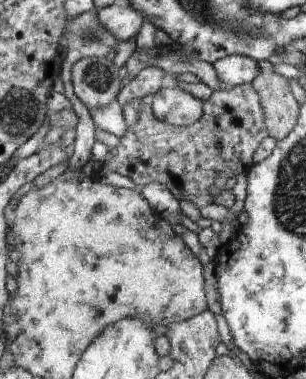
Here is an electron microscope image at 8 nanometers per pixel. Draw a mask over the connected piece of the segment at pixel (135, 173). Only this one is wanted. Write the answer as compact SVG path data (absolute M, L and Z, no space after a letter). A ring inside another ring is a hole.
M250 83L213 91L205 102L205 115L196 124L188 127L176 127L168 124L166 120L158 120L152 108L153 102L153 95L145 98L138 122L129 128L127 134L120 139L120 144L102 164L105 170L117 172L130 179L135 184L136 190L141 192L148 184L158 182L164 184L180 202L191 200L198 208L206 208L206 204L214 204L218 196L226 192L226 184L230 184L230 180L249 172L254 165L252 162L254 152L269 136L261 96Z

